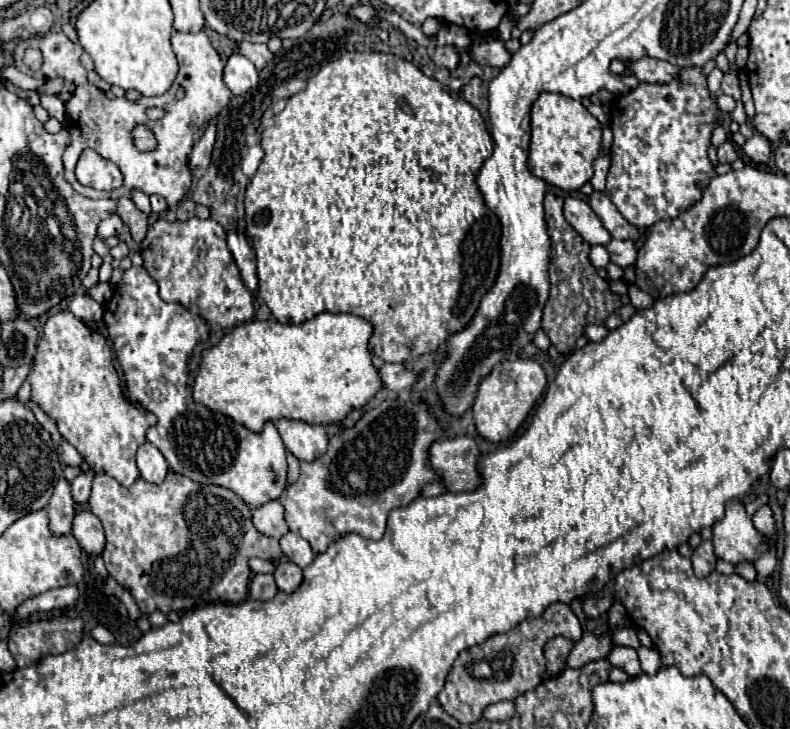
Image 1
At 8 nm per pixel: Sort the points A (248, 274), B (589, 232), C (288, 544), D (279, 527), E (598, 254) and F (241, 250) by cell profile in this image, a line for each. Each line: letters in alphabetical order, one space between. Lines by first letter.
A F
B
C
D
E

